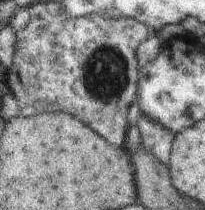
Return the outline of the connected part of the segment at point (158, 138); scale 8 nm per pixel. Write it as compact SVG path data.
M144 115L139 119L138 127L141 133L142 148L150 150L156 159L168 164L175 133L167 130L167 127L162 124L152 123Z

